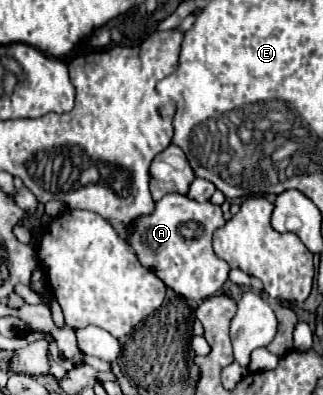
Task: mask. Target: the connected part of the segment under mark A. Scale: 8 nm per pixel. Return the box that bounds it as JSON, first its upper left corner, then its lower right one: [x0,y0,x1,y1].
[127,193,229,299]

